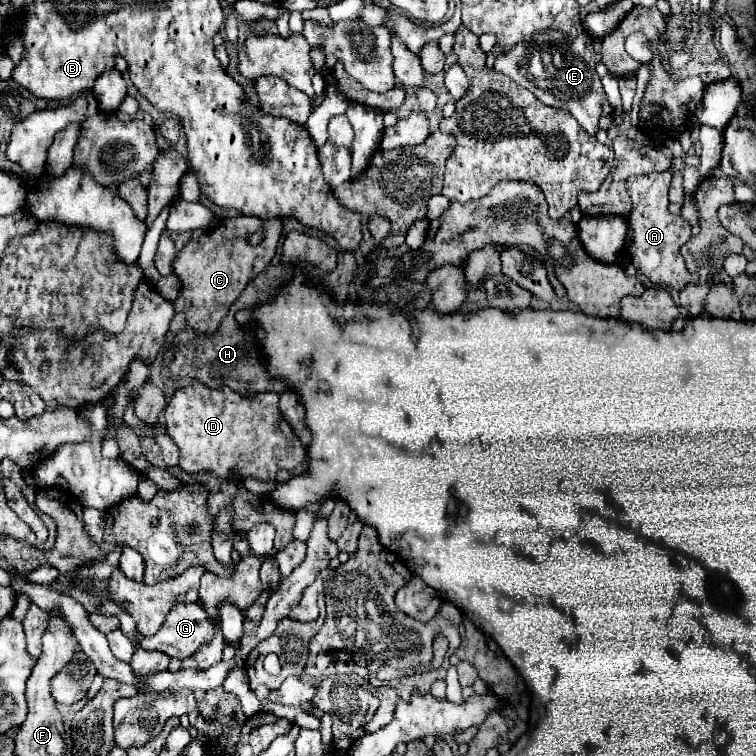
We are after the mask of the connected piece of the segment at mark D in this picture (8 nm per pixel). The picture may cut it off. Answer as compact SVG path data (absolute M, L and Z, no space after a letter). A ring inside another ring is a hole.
M193 379L171 397L165 407L165 425L181 451L179 467L189 473L209 469L227 479L231 469L239 469L241 477L275 481L277 469L291 471L307 457L307 449L283 419L279 411L279 395L273 391L257 393L255 399L243 399L229 387L209 389Z

